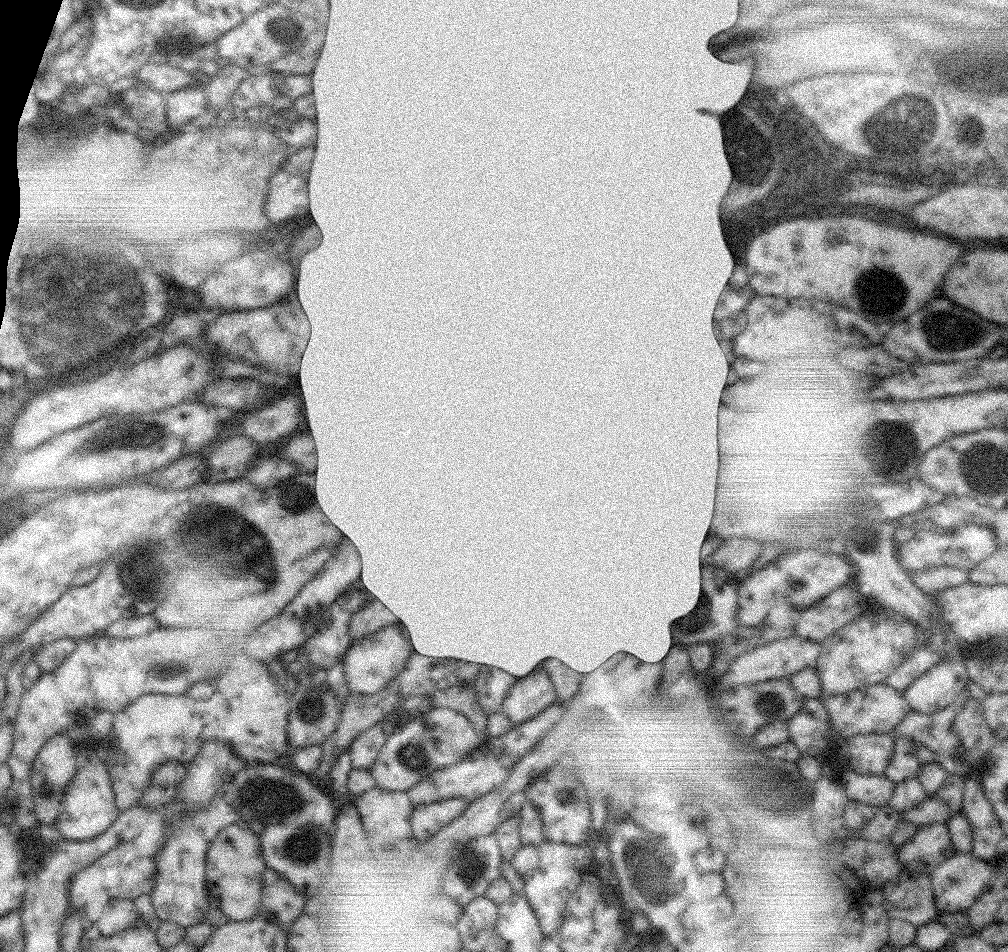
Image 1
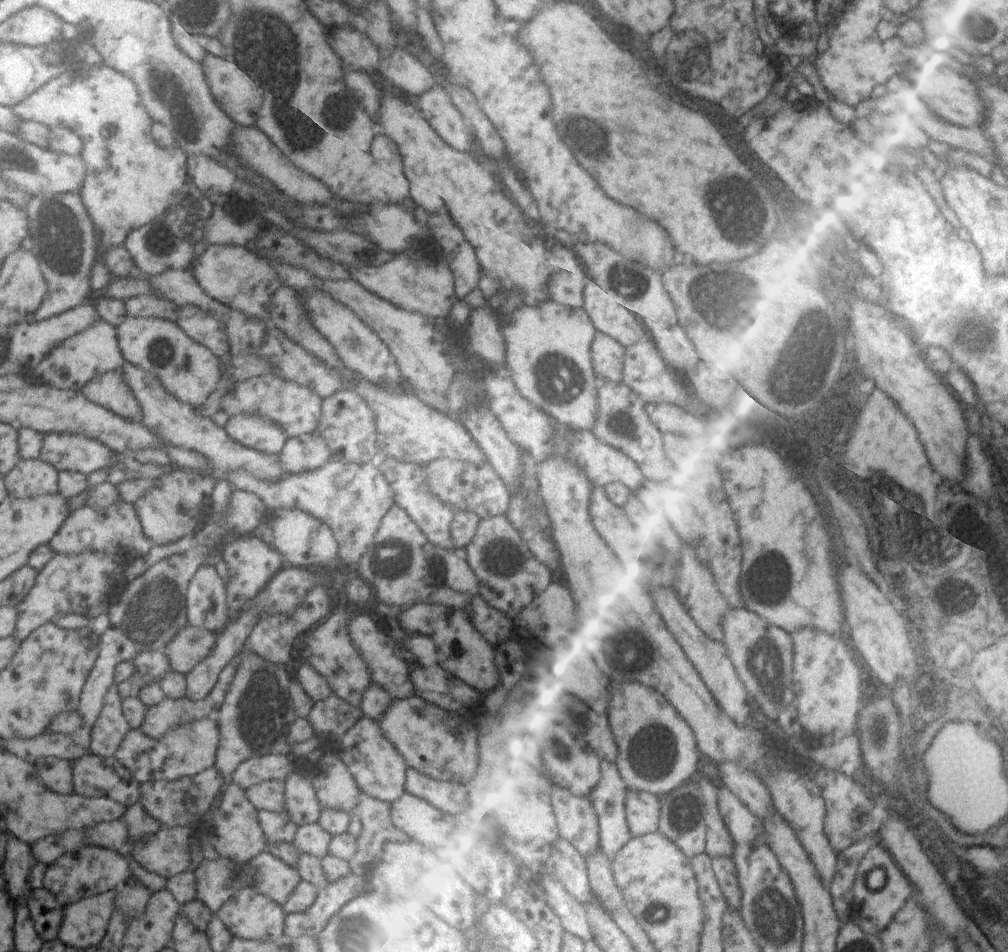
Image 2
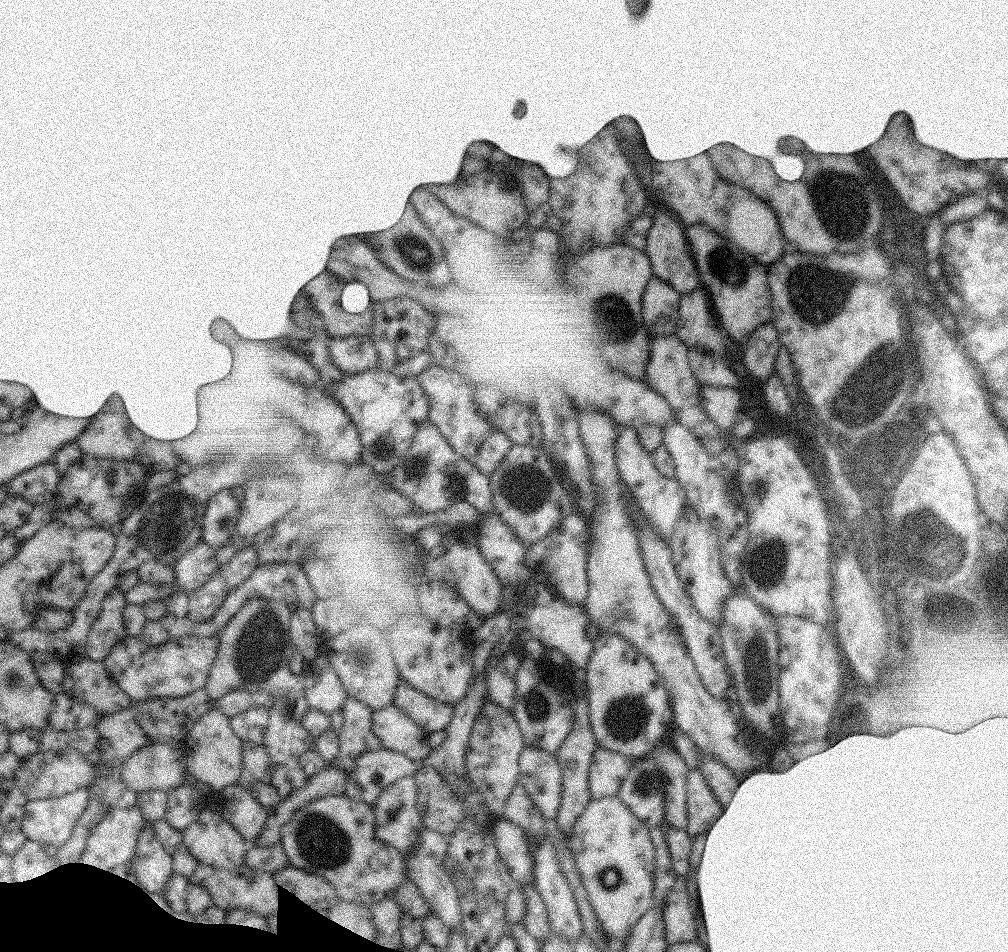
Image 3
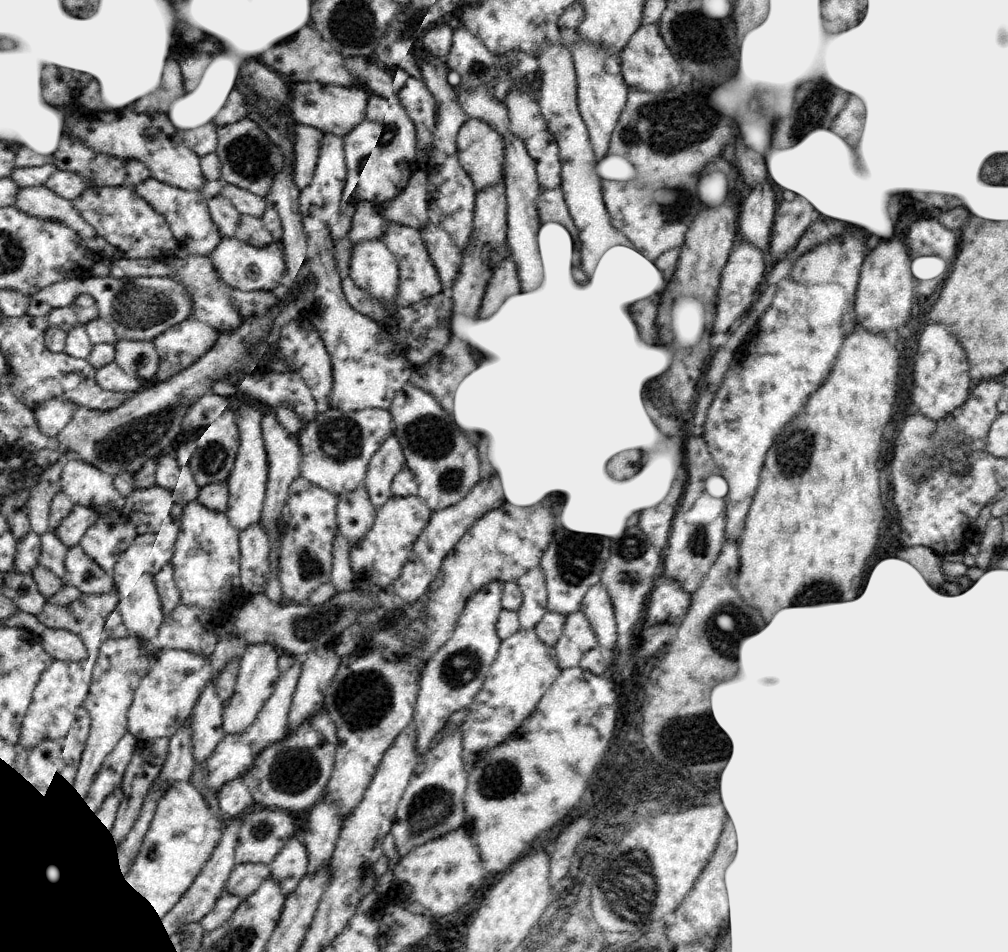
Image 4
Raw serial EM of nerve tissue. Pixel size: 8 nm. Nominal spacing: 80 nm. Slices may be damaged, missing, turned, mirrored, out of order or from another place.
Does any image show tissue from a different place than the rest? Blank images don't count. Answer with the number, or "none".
none

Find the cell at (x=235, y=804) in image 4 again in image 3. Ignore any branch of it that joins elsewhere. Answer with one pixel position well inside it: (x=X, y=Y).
(x=607, y=771)

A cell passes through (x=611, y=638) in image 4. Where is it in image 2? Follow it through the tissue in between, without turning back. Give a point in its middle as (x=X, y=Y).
(x=669, y=420)

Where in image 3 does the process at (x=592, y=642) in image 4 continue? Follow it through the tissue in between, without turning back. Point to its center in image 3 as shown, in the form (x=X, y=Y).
(x=721, y=405)

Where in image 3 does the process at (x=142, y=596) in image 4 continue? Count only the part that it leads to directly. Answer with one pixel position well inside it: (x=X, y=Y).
(x=397, y=732)

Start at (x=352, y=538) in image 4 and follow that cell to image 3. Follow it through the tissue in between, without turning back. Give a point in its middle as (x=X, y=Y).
(x=479, y=495)

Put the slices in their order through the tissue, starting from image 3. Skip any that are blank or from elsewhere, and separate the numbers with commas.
3, 2, 1, 4

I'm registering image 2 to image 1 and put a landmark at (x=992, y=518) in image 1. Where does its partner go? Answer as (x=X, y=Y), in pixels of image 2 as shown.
(x=614, y=776)

